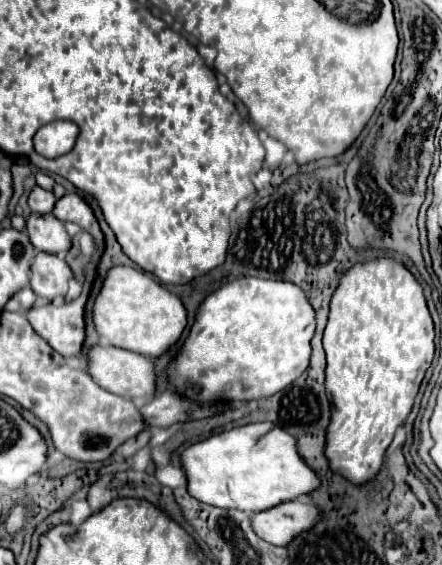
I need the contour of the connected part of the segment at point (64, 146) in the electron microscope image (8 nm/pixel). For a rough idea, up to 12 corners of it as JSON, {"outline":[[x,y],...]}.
{"outline":[[73,121],[43,125],[33,147],[43,157],[73,149],[79,127]]}

